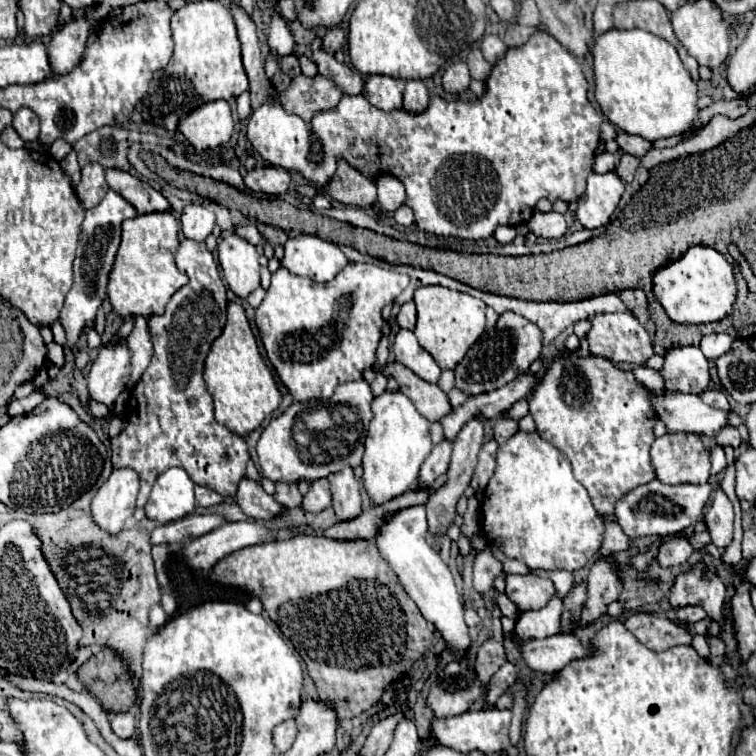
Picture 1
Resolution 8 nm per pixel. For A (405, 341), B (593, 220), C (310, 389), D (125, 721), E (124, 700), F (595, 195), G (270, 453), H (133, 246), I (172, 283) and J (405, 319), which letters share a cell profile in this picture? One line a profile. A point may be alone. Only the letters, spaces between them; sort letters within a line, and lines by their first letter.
A
B F
C
D
E
G
H I
J

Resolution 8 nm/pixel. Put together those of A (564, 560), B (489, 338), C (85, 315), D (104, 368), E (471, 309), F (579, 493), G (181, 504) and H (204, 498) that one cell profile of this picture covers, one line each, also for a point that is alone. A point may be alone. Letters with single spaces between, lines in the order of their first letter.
A F
B
C
D
E
G
H

